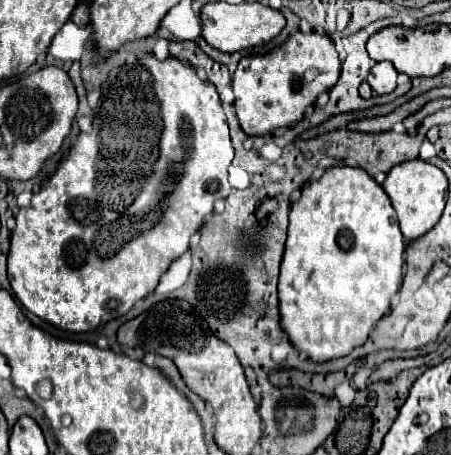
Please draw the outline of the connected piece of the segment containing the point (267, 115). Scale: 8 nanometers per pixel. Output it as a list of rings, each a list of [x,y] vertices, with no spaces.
[[[314,31],[312,33],[296,33],[294,37],[288,37],[286,43],[272,49],[270,53],[242,57],[238,63],[238,69],[232,75],[232,89],[236,95],[234,107],[238,113],[240,127],[244,129],[246,135],[268,135],[278,127],[298,123],[304,117],[306,109],[310,105],[314,105],[316,97],[322,91],[328,91],[338,81],[340,69],[342,69],[342,61],[338,57],[334,43],[326,35],[318,35]]]

